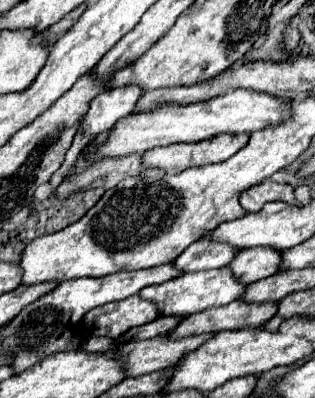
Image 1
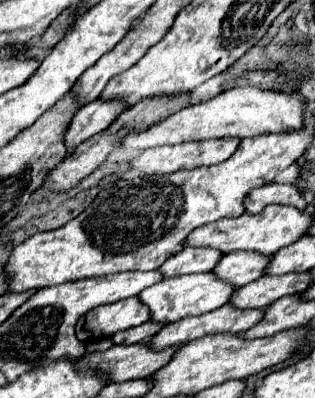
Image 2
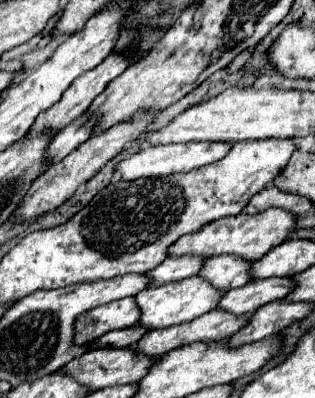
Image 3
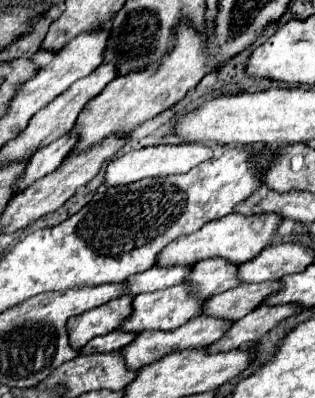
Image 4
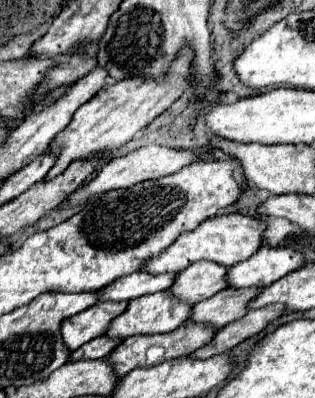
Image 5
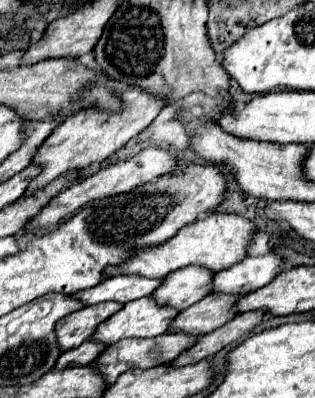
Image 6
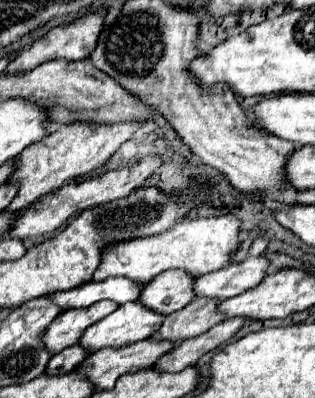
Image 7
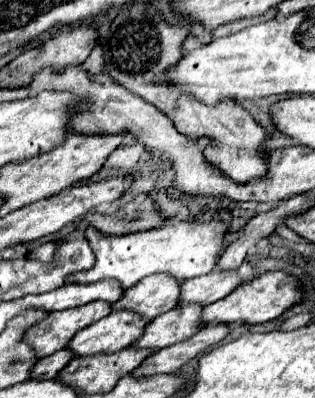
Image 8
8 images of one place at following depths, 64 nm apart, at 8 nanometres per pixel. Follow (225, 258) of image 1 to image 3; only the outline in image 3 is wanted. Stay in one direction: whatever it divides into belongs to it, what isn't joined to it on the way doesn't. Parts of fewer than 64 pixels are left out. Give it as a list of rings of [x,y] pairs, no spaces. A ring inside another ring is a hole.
[[[182,256],[182,258],[166,258],[162,264],[158,264],[156,268],[152,268],[146,276],[148,276],[148,286],[156,288],[160,284],[168,284],[168,282],[178,282],[190,276],[196,276],[200,272],[204,258],[198,256]]]

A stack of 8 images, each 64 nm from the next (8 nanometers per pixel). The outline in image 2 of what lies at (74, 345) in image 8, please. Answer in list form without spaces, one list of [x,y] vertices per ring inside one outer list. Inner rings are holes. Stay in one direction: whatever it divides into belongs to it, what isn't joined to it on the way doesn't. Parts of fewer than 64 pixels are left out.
[[[206,272],[206,274],[190,274],[190,276],[162,280],[154,286],[142,290],[138,298],[142,300],[142,304],[148,306],[152,322],[172,324],[176,320],[200,316],[200,314],[206,314],[210,310],[224,306],[228,302],[228,298],[232,296],[232,292],[234,292],[232,284],[224,284],[222,280],[216,280],[216,276],[212,272]]]

